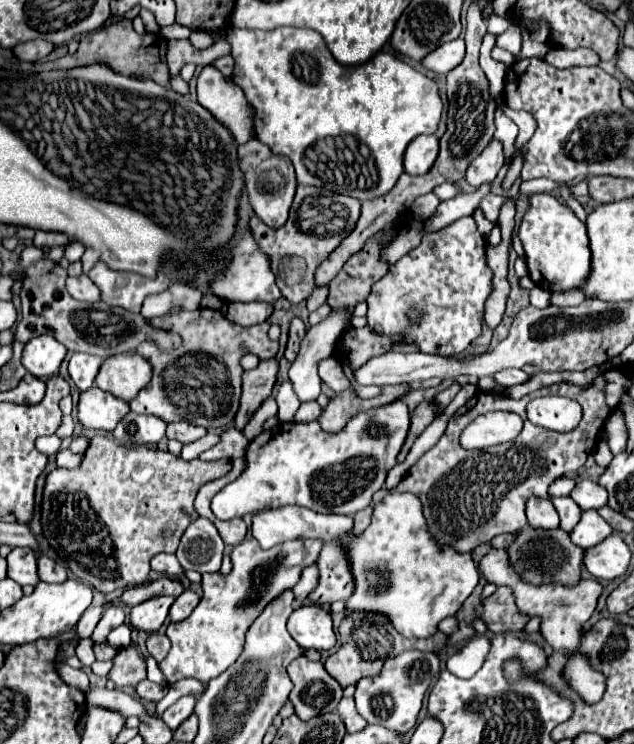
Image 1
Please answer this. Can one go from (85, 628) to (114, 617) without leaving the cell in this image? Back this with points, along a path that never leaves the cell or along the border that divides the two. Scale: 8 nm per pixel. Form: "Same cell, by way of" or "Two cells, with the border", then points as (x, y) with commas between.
Two cells, with the border (91, 637), (92, 633), (94, 632), (94, 629), (98, 626), (101, 616), (103, 615), (103, 610)

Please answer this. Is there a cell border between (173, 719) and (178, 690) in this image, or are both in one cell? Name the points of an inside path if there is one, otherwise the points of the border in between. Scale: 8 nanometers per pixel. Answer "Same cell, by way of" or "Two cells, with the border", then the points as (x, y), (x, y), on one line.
Two cells, with the border (161, 718), (162, 713), (164, 713), (164, 711), (166, 711), (168, 707), (174, 705), (176, 701), (182, 699), (182, 697), (194, 696), (197, 698)

